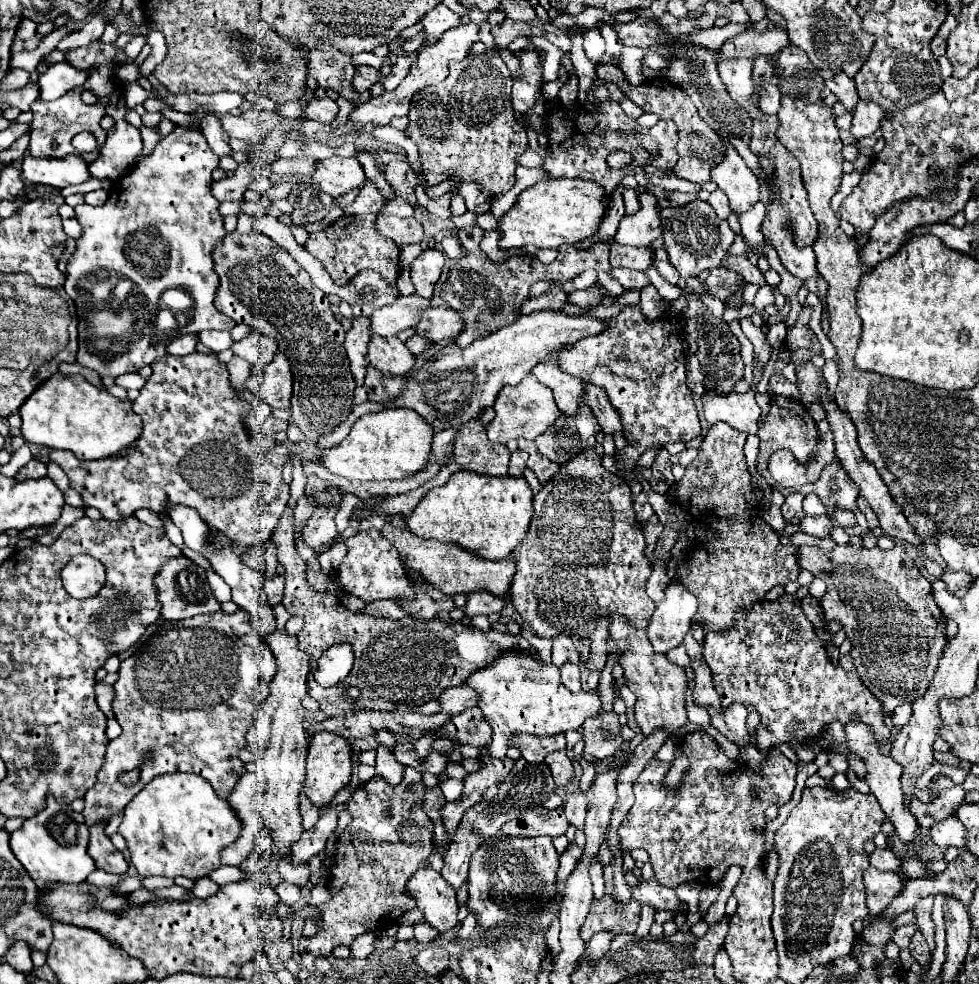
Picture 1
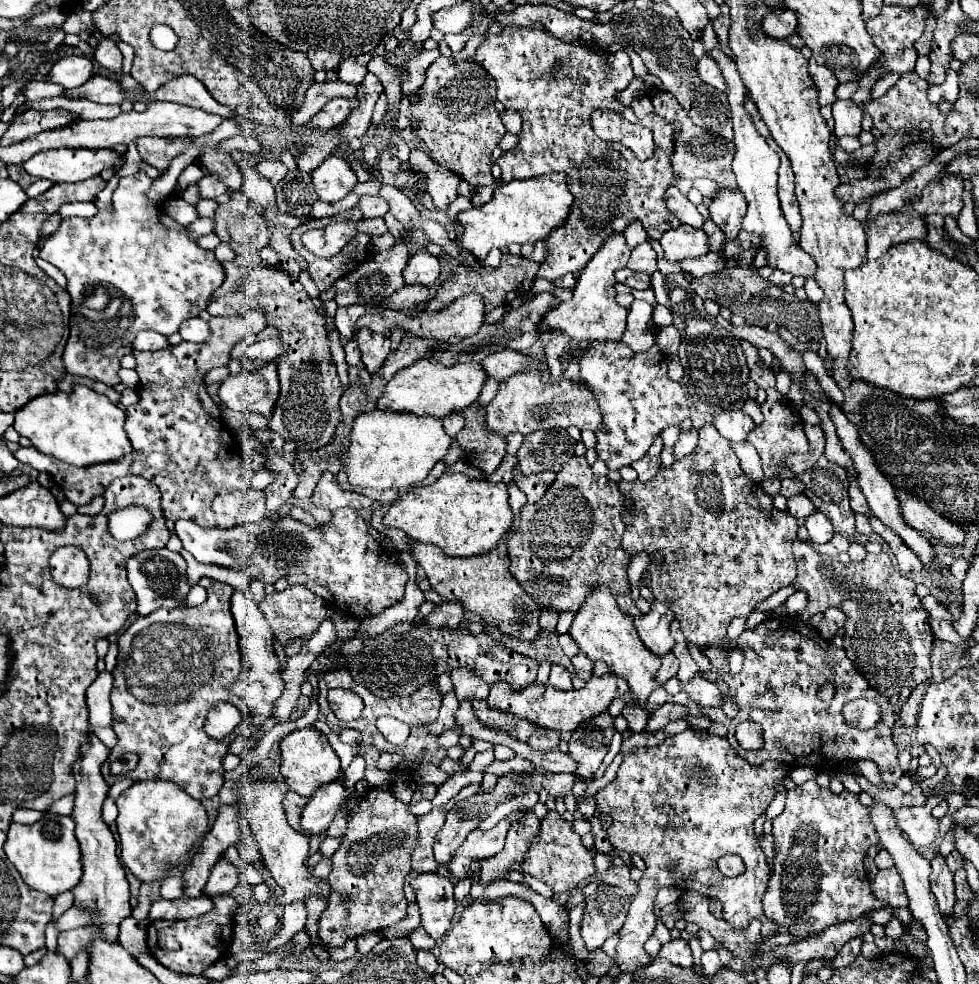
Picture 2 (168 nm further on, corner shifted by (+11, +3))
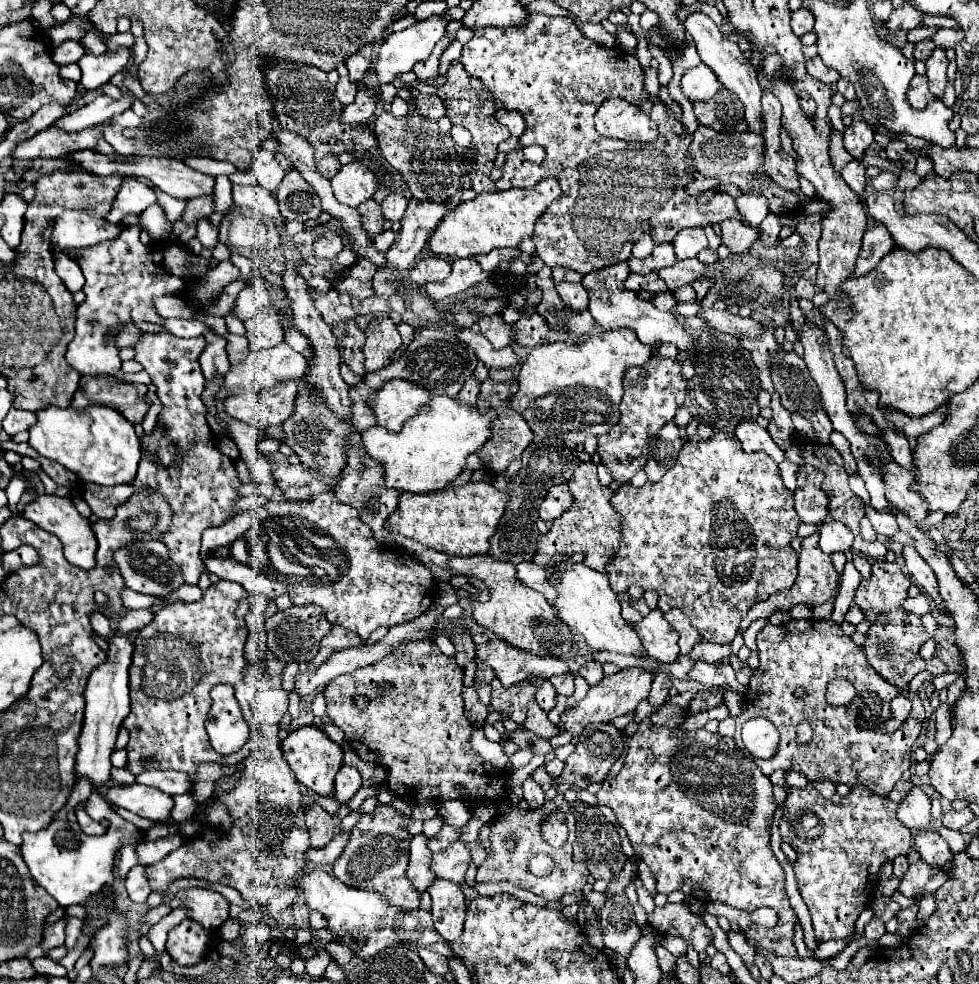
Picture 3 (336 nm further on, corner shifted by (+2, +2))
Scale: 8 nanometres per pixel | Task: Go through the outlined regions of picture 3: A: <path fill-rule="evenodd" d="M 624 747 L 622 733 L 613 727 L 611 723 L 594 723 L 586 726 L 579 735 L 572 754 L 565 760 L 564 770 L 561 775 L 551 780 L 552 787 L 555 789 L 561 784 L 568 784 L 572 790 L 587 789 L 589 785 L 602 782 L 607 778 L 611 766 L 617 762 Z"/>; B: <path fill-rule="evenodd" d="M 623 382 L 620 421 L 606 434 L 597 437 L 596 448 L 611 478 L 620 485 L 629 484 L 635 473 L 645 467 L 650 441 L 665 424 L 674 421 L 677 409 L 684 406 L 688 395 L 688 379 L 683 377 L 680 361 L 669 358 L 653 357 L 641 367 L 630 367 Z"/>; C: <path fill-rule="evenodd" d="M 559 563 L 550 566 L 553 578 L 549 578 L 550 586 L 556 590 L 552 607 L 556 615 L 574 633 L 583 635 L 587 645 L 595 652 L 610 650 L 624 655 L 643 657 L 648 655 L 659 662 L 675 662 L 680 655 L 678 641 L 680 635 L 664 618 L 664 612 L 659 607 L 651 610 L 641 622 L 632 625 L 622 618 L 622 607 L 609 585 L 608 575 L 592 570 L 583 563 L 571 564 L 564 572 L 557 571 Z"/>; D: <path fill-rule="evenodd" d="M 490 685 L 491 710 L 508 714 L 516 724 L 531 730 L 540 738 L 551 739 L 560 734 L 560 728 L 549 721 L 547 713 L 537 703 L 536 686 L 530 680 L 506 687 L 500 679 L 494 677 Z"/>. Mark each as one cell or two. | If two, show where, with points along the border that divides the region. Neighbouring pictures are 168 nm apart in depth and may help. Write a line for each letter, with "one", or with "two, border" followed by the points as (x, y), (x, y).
A: one
B: one
C: two, border (634, 625), (634, 630), (646, 654)
D: two, border (535, 697), (527, 705), (523, 727)

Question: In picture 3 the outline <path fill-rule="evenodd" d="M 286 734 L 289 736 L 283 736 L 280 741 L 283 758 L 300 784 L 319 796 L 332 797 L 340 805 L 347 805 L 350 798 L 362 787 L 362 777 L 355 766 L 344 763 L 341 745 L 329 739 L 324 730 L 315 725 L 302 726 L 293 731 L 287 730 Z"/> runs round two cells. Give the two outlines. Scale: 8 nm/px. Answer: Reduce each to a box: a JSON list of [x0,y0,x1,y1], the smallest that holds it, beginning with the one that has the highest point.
[[281,725,344,796],[334,764,362,805]]

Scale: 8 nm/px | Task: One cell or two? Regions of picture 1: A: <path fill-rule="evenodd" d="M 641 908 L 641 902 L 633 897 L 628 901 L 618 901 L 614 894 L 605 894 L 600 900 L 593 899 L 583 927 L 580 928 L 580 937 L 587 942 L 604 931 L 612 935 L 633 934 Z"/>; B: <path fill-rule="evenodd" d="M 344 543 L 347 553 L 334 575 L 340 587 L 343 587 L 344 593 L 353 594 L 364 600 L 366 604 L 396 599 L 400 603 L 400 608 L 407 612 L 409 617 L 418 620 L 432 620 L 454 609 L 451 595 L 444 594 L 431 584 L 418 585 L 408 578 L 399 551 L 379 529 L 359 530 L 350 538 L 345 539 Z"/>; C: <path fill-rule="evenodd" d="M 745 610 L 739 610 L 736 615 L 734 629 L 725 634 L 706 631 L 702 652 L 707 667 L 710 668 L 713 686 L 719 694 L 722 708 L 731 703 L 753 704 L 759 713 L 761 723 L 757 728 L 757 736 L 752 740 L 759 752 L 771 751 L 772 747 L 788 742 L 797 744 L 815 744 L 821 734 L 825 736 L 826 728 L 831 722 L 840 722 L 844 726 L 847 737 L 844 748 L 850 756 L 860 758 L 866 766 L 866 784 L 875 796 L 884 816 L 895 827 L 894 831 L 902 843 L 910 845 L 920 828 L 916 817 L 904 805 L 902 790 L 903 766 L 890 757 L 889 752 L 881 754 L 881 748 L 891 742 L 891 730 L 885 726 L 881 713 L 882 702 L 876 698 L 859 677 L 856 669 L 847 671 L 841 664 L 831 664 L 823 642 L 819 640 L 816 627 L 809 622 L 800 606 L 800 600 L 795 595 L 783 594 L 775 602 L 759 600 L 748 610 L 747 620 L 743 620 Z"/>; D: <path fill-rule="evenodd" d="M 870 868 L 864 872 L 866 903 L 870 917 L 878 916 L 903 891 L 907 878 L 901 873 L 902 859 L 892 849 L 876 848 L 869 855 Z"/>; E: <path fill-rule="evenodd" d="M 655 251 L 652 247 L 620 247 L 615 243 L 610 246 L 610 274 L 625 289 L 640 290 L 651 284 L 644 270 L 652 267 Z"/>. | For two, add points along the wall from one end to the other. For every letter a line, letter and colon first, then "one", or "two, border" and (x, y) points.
A: one
B: two, border (414, 583), (413, 600), (409, 602), (401, 600), (399, 602)
C: two, border (844, 727), (849, 721), (860, 720), (884, 744)
D: two, border (870, 866), (873, 865), (883, 870), (898, 871)
E: two, border (612, 268), (627, 267), (643, 272)

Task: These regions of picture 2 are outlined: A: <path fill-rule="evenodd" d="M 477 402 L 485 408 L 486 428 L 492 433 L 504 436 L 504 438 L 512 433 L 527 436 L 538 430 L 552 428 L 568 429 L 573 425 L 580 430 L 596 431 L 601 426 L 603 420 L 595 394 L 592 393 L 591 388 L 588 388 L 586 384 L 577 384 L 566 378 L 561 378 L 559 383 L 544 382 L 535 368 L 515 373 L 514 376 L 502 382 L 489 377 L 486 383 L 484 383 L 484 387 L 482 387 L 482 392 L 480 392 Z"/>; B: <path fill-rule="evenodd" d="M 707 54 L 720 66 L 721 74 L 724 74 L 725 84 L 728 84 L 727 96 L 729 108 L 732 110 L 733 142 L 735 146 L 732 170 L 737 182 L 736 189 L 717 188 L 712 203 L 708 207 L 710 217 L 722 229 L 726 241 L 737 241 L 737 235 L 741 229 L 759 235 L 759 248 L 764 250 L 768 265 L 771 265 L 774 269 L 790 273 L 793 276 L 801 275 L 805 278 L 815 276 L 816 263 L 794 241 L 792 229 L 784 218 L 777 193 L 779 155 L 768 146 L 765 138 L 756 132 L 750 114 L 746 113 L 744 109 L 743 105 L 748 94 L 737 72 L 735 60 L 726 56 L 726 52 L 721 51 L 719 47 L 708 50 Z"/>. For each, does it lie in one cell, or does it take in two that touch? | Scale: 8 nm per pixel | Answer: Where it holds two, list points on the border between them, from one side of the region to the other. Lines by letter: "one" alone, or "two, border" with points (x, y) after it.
A: two, border (499, 382), (497, 393), (484, 407)
B: two, border (737, 188), (743, 193), (746, 202), (746, 211), (741, 221), (742, 228)

